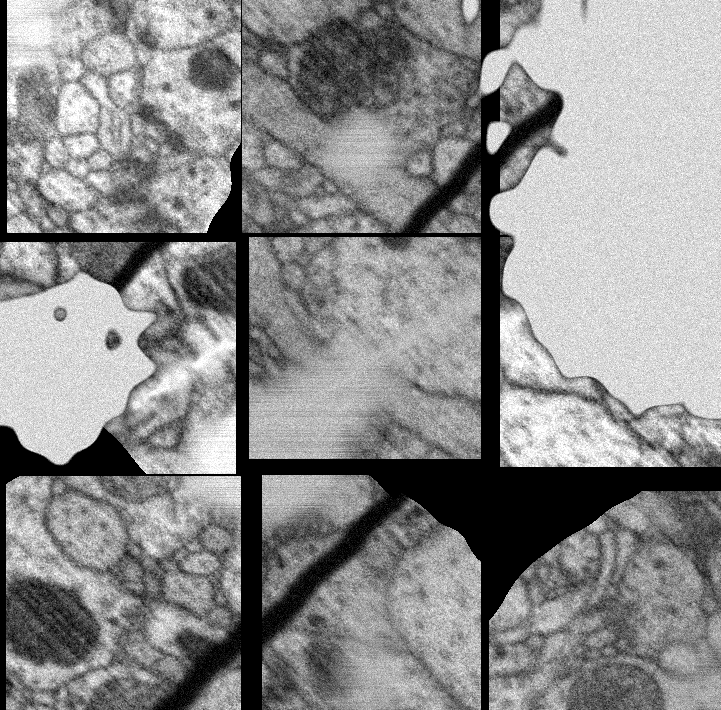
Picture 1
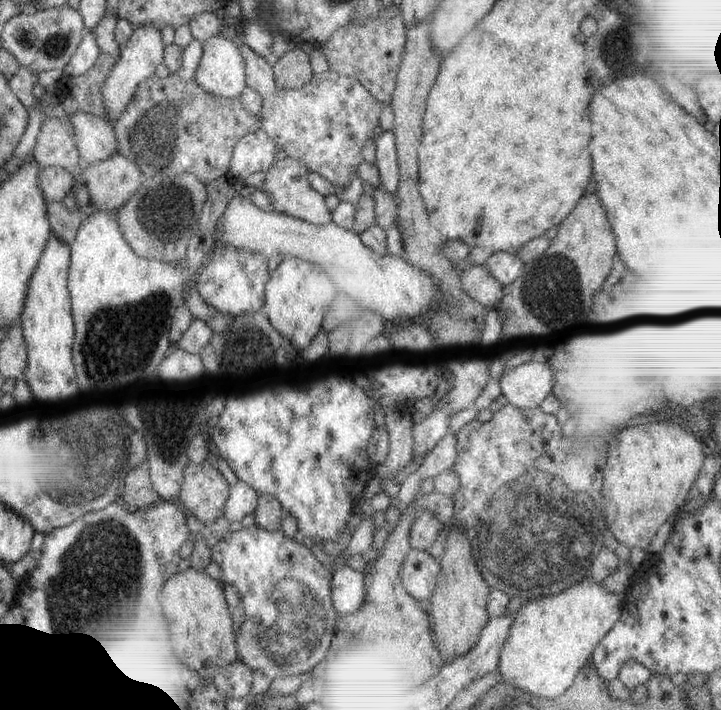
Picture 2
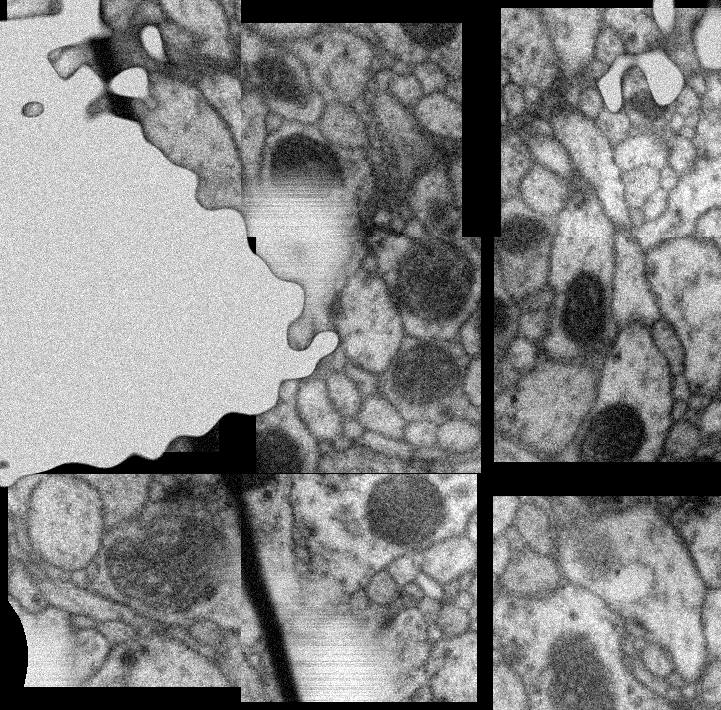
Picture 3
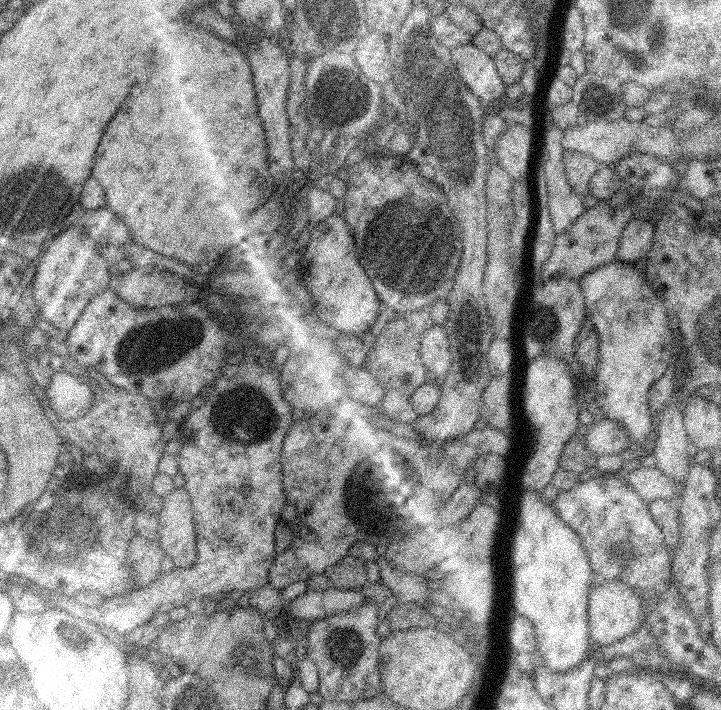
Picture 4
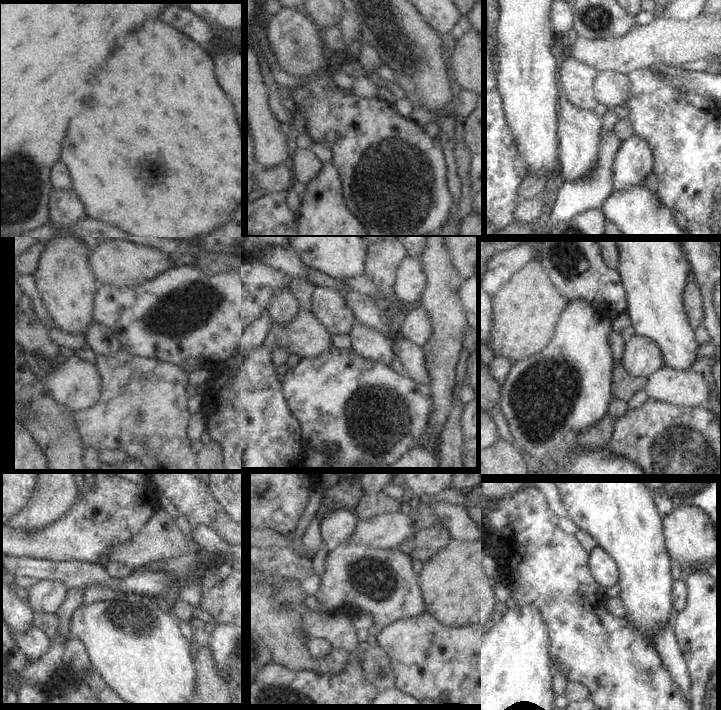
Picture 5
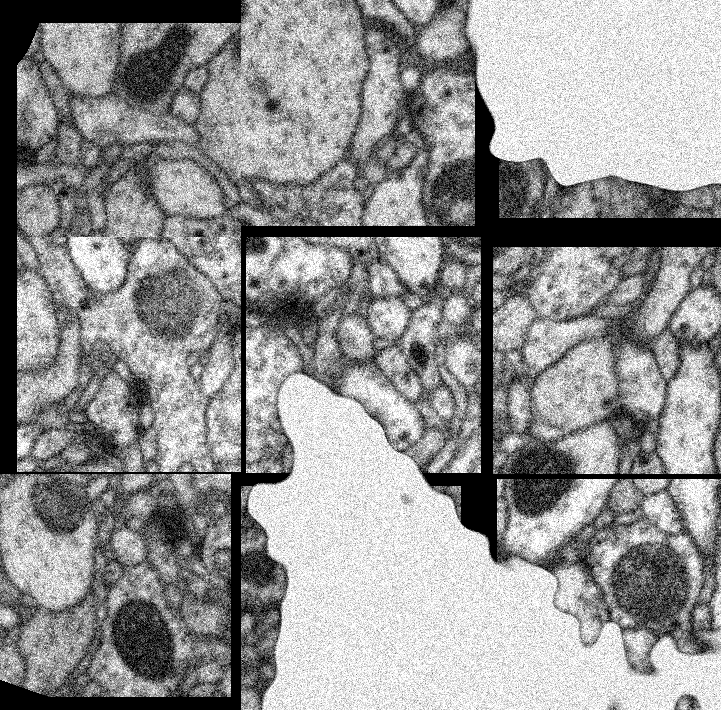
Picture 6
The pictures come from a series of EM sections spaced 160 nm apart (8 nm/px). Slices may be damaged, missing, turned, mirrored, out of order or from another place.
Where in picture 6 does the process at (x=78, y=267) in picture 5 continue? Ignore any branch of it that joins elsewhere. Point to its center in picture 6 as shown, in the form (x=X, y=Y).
(x=136, y=223)

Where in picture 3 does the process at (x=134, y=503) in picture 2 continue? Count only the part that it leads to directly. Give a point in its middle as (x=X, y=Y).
(x=529, y=574)

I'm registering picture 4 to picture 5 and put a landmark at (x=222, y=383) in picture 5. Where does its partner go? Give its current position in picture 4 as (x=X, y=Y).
(x=202, y=421)

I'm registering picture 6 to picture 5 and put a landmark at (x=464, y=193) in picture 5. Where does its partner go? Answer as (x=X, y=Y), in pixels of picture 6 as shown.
(x=546, y=259)

